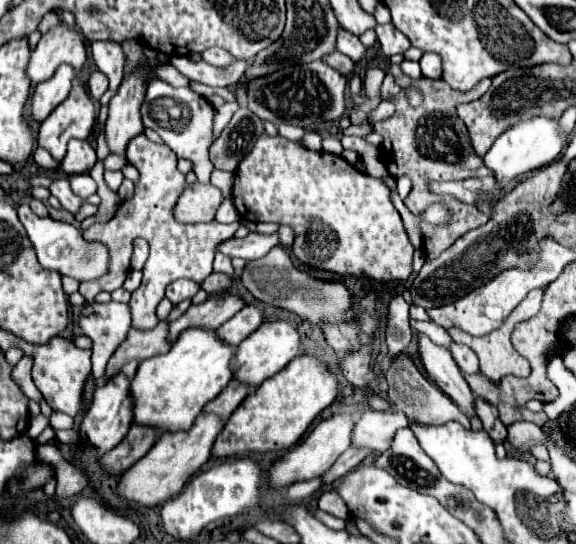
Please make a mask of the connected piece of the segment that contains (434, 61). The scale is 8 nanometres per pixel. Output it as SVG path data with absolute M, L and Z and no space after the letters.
M424 53L420 57L420 67L422 67L422 75L430 77L430 79L440 79L442 75L442 61L436 53Z

